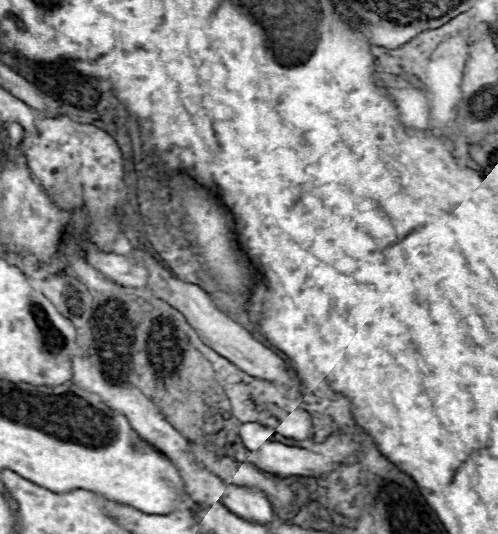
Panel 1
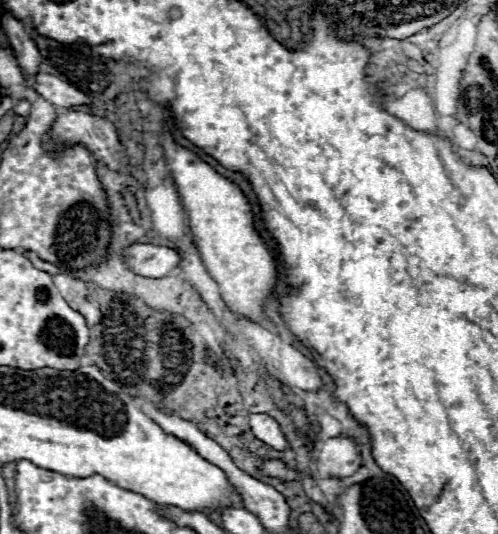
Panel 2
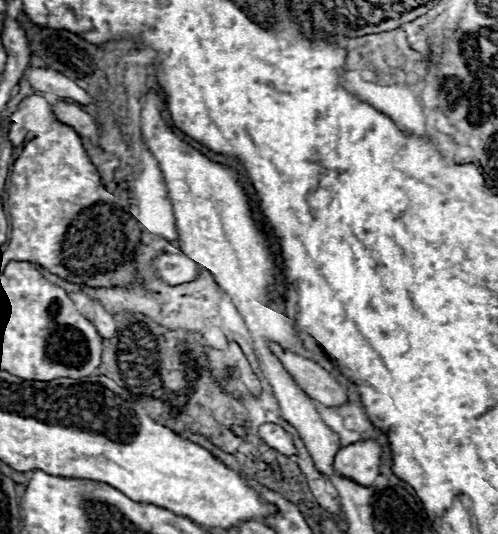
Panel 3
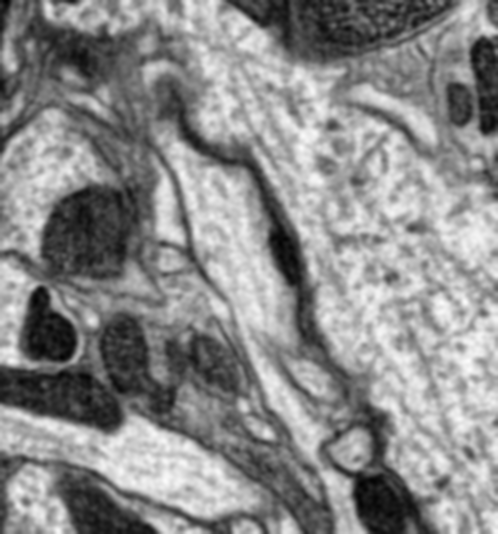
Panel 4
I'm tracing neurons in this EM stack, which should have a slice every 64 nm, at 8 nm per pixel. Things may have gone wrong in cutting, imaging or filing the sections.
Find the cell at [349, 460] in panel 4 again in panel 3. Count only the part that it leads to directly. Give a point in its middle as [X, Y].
[363, 462]

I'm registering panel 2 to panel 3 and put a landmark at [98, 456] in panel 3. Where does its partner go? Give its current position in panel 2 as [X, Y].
[84, 446]

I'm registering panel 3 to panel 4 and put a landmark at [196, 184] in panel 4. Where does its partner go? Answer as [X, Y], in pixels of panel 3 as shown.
[182, 174]

